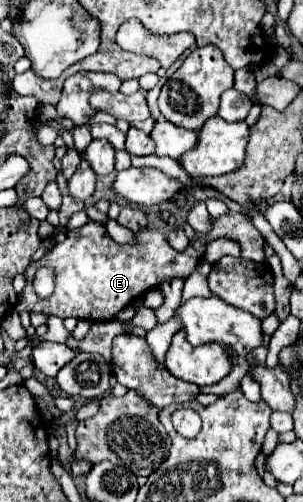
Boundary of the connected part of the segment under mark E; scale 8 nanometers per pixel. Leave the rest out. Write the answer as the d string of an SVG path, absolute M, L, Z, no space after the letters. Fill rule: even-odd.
M228 212L220 218L212 218L212 230L208 234L196 232L196 238L184 252L174 250L166 236L158 230L142 230L136 234L136 240L132 244L118 244L114 242L106 226L100 222L88 220L84 226L68 230L66 240L52 250L46 252L46 256L38 262L32 262L26 270L26 288L20 294L20 310L28 312L42 312L50 314L56 310L62 310L62 318L82 318L90 322L106 322L112 320L120 310L130 306L138 296L144 296L148 290L158 288L164 282L170 282L174 278L188 278L194 268L202 262L206 244L218 238L228 238L240 244L242 258L248 258L252 262L264 262L264 238L252 224L252 220L246 214L240 212ZM40 266L50 266L56 270L56 292L52 298L36 298L36 292L32 290L34 274Z

